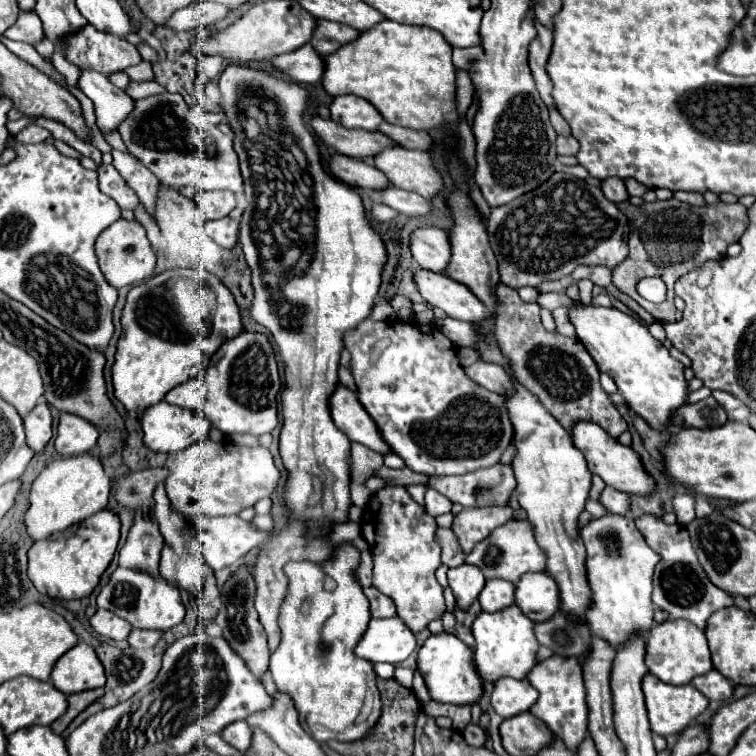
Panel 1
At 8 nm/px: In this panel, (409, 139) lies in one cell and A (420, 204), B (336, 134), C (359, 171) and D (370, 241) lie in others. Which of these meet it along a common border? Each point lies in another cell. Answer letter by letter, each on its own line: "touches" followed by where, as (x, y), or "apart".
A: apart
B: touches (385, 135)
C: apart
D: apart

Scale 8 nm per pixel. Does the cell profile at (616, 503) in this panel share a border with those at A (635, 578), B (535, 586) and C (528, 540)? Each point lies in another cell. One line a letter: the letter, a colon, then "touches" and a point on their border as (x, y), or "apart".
A: touches (619, 514)
B: apart
C: apart

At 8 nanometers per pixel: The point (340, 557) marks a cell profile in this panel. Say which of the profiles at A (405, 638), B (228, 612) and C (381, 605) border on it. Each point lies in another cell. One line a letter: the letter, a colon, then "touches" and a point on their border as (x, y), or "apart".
A: touches (358, 642)
B: touches (269, 660)
C: touches (367, 602)

